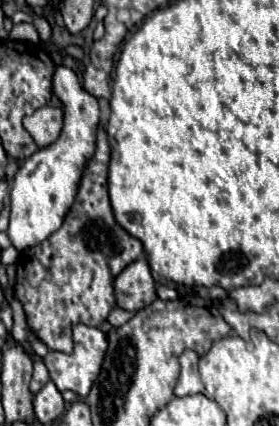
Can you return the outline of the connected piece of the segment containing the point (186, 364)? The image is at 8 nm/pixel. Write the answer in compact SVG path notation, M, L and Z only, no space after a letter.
M185 351L181 357L181 377L175 385L175 395L177 397L185 397L185 395L204 394L205 387L201 383L201 376L197 371L197 361L199 355L195 351Z

